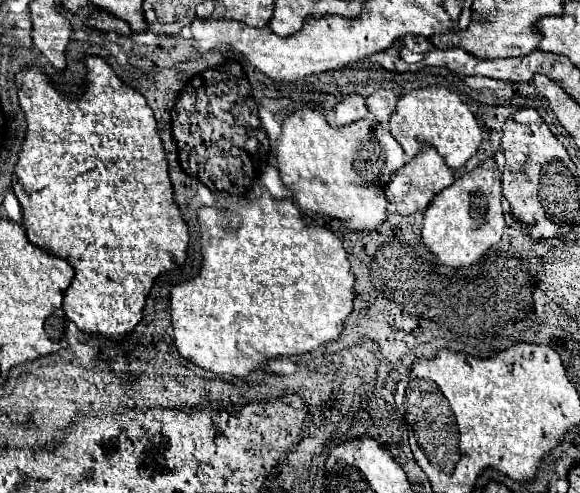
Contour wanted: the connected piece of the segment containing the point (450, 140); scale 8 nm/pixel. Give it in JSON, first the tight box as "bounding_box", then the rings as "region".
{"bounding_box":[390,87,482,169],"region":[[[430,87],[430,89],[416,89],[408,95],[400,97],[396,105],[396,113],[390,119],[390,133],[402,145],[404,153],[412,159],[424,149],[426,145],[434,147],[446,161],[450,169],[460,169],[466,161],[480,149],[482,145],[482,131],[470,113],[470,109],[452,95],[444,87]]]}

